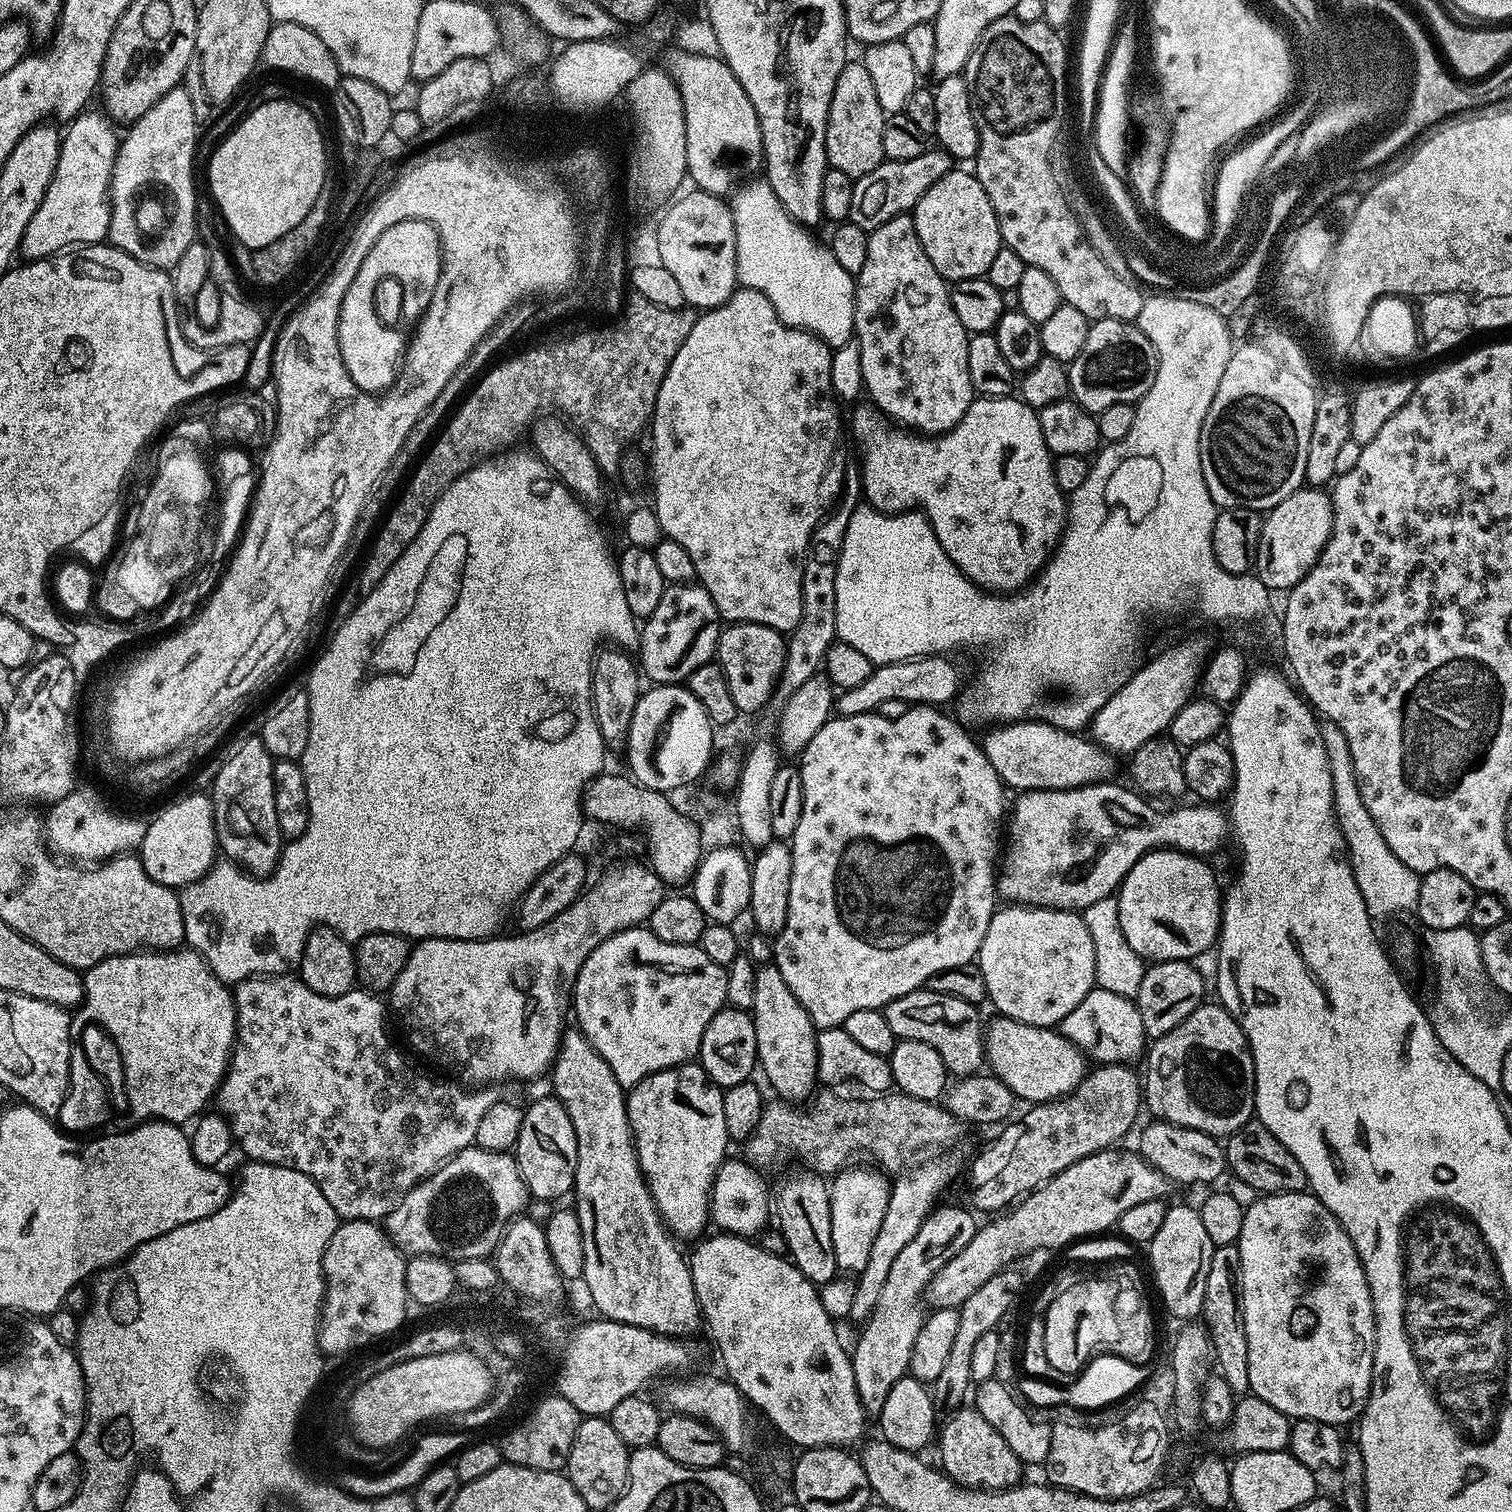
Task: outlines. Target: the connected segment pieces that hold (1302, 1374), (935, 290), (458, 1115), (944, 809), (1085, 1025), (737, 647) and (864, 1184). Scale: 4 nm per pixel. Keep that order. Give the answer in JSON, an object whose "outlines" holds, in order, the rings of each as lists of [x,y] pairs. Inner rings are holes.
{"outlines":[[[[1277,1192],[1264,1194],[1244,1209],[1242,1234],[1238,1241],[1240,1250],[1240,1297],[1242,1298],[1242,1318],[1246,1326],[1246,1350],[1250,1358],[1250,1392],[1262,1398],[1262,1402],[1270,1402],[1274,1410],[1283,1416],[1298,1420],[1317,1420],[1337,1426],[1345,1426],[1359,1421],[1364,1415],[1364,1408],[1372,1393],[1372,1371],[1376,1346],[1376,1323],[1374,1322],[1374,1306],[1370,1298],[1370,1286],[1366,1282],[1366,1274],[1358,1254],[1354,1250],[1354,1242],[1346,1234],[1346,1230],[1330,1214],[1328,1207],[1317,1196],[1302,1192]]],[[[911,215],[896,216],[868,232],[866,263],[854,279],[854,340],[860,347],[863,387],[872,395],[871,403],[905,429],[920,434],[949,432],[974,399],[966,366],[970,333],[958,322],[949,285],[926,258]]],[[[252,974],[235,985],[236,1042],[232,1046],[230,1063],[224,1078],[214,1093],[214,1100],[220,1103],[219,1111],[232,1128],[233,1141],[238,1145],[239,1151],[241,1148],[248,1155],[249,1161],[281,1164],[311,1176],[313,1182],[322,1190],[322,1194],[326,1194],[326,1202],[334,1206],[341,1221],[379,1221],[386,1212],[384,1199],[387,1198],[388,1191],[395,1186],[396,1179],[400,1179],[404,1186],[411,1186],[425,1175],[423,1164],[435,1165],[437,1162],[443,1162],[475,1141],[478,1122],[482,1122],[482,1114],[486,1114],[486,1110],[490,1110],[490,1106],[498,1099],[497,1093],[492,1093],[493,1089],[488,1086],[473,1090],[460,1082],[451,1084],[450,1081],[444,1080],[439,1084],[428,1076],[415,1076],[408,1069],[403,1054],[392,1045],[392,1040],[388,1037],[388,1020],[384,1017],[386,1004],[381,997],[381,1001],[376,997],[379,995],[375,991],[364,986],[354,986],[349,992],[342,992],[337,996],[323,996],[305,984],[299,975],[276,975],[280,974]]],[[[912,706],[909,707],[908,712],[903,714],[902,718],[898,718],[897,720],[884,718],[877,715],[876,712],[867,712],[866,714],[858,714],[857,716],[829,718],[822,726],[822,730],[818,730],[818,734],[814,734],[814,738],[804,747],[804,751],[799,757],[799,760],[801,760],[798,762],[798,769],[802,782],[802,794],[804,795],[802,798],[802,818],[799,819],[798,830],[794,830],[790,841],[792,849],[790,906],[788,907],[786,926],[780,931],[778,937],[778,943],[780,943],[778,967],[782,978],[786,978],[786,986],[790,986],[794,998],[798,998],[798,1002],[802,1002],[802,1006],[810,1014],[812,1023],[816,1025],[817,1029],[839,1028],[846,1022],[846,1018],[850,1018],[850,1014],[854,1014],[858,1010],[866,1010],[867,1008],[879,1008],[883,1010],[887,1004],[894,1002],[898,997],[923,989],[932,977],[942,975],[943,972],[954,971],[956,968],[962,968],[965,965],[971,965],[979,957],[980,947],[986,938],[986,930],[994,922],[992,911],[995,910],[996,904],[998,905],[998,893],[996,891],[998,876],[995,871],[992,873],[992,867],[995,864],[997,867],[998,853],[1002,848],[1002,825],[1006,820],[1006,804],[1004,808],[1004,792],[1006,793],[1006,788],[1000,779],[1000,775],[997,774],[994,766],[986,758],[983,749],[977,743],[975,745],[950,717],[943,716],[940,712],[943,711],[937,710],[932,706]]],[[[1094,987],[1090,994],[1058,1025],[1058,1032],[1079,1048],[1089,1061],[1097,1060],[1100,1066],[1132,1066],[1135,1060],[1143,1061],[1146,1056],[1146,1037],[1142,1026],[1142,1014],[1135,1001],[1108,990]]],[[[733,623],[720,633],[718,663],[734,694],[737,713],[760,712],[772,695],[777,695],[780,677],[787,658],[788,645],[781,633],[761,624]]],[[[845,1167],[835,1173],[830,1184],[830,1239],[834,1242],[836,1267],[844,1274],[859,1274],[866,1266],[866,1260],[870,1258],[870,1248],[874,1246],[874,1238],[877,1237],[878,1230],[882,1226],[882,1218],[886,1218],[886,1206],[890,1191],[889,1177],[879,1167],[852,1167]]]]}

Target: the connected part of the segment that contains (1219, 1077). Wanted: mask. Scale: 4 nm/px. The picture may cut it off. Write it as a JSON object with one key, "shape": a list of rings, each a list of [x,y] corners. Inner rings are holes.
{"shape":[[[1205,1002],[1170,1034],[1151,1045],[1142,1100],[1157,1121],[1227,1138],[1253,1119],[1256,1071],[1246,1034],[1219,1003]]]}

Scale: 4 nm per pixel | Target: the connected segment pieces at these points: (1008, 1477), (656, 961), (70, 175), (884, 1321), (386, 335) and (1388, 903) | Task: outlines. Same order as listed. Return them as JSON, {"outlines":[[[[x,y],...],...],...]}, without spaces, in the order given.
{"outlines":[[[[958,1407],[950,1416],[952,1417],[945,1424],[943,1421],[938,1432],[940,1458],[944,1462],[942,1468],[948,1477],[963,1484],[965,1488],[979,1488],[981,1490],[1007,1490],[1021,1483],[1023,1476],[1020,1475],[1026,1471],[1025,1465],[1018,1458],[1018,1454],[1014,1454],[1014,1450],[1010,1450],[1010,1446],[1006,1446],[1002,1434],[998,1434],[998,1430],[994,1430],[994,1426],[990,1426],[990,1422],[986,1422],[986,1418],[982,1418],[982,1414],[978,1414],[975,1407]]],[[[637,926],[614,934],[582,962],[574,989],[574,1020],[576,1016],[579,1031],[602,1054],[606,1066],[614,1070],[614,1078],[631,1090],[650,1074],[695,1061],[706,1026],[727,1004],[728,973],[721,965],[710,962],[695,944],[667,944],[647,927]]],[[[103,111],[84,112],[72,120],[68,129],[63,129],[60,141],[58,162],[48,185],[44,197],[28,220],[26,231],[26,246],[28,242],[28,256],[43,258],[57,250],[67,249],[69,246],[79,245],[81,242],[100,242],[109,235],[110,213],[110,185],[112,183],[112,167],[116,161],[118,147],[118,132],[114,129],[113,121]]],[[[967,1207],[939,1208],[929,1212],[918,1234],[914,1234],[914,1238],[906,1242],[902,1254],[898,1254],[890,1275],[886,1277],[886,1286],[882,1286],[882,1294],[866,1321],[868,1329],[861,1334],[856,1349],[853,1347],[850,1352],[858,1398],[865,1413],[872,1418],[879,1417],[894,1382],[901,1380],[908,1372],[914,1338],[918,1338],[918,1330],[923,1326],[926,1315],[925,1309],[916,1305],[916,1299],[925,1295],[934,1274],[938,1274],[950,1258],[957,1256],[968,1245],[978,1227],[977,1217]]],[[[418,219],[409,222],[401,222],[400,225],[396,225],[395,228],[387,231],[385,235],[380,240],[380,244],[376,245],[375,251],[372,252],[372,256],[367,257],[368,263],[364,264],[364,271],[360,272],[359,279],[352,282],[349,292],[347,292],[347,300],[340,304],[339,310],[339,326],[338,326],[338,336],[339,336],[339,353],[342,354],[343,365],[346,366],[347,373],[350,374],[350,378],[355,380],[355,384],[363,390],[363,392],[371,392],[373,394],[378,394],[388,389],[391,389],[396,382],[397,372],[399,364],[403,359],[406,351],[406,338],[404,340],[403,336],[394,328],[386,326],[381,318],[376,312],[376,292],[380,284],[386,280],[394,280],[402,288],[404,294],[404,308],[406,311],[411,312],[414,318],[418,318],[427,311],[430,301],[432,300],[433,292],[437,288],[437,282],[440,280],[440,272],[442,269],[442,252],[441,246],[438,242],[438,232],[431,229],[430,225],[426,222],[420,222]]],[[[1324,722],[1318,730],[1326,746],[1326,758],[1330,762],[1330,778],[1334,782],[1334,819],[1340,836],[1346,845],[1346,859],[1352,866],[1358,890],[1366,902],[1368,912],[1377,921],[1387,916],[1400,916],[1403,912],[1411,913],[1418,902],[1418,890],[1421,877],[1390,846],[1386,846],[1386,838],[1382,838],[1382,830],[1374,822],[1370,810],[1366,810],[1366,802],[1362,802],[1362,794],[1358,786],[1358,778],[1354,770],[1354,758],[1350,758],[1350,746],[1346,742],[1346,734],[1338,730],[1338,726]]]]}

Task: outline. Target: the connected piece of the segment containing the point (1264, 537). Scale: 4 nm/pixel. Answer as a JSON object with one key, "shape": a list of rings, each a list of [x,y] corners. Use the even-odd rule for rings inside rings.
{"shape":[[[1301,487],[1286,502],[1282,502],[1277,508],[1263,517],[1264,525],[1260,528],[1260,545],[1254,548],[1254,572],[1255,575],[1271,590],[1284,588],[1291,590],[1308,571],[1318,563],[1320,555],[1324,553],[1324,547],[1332,533],[1332,498],[1327,491],[1312,491],[1309,487]]]}

